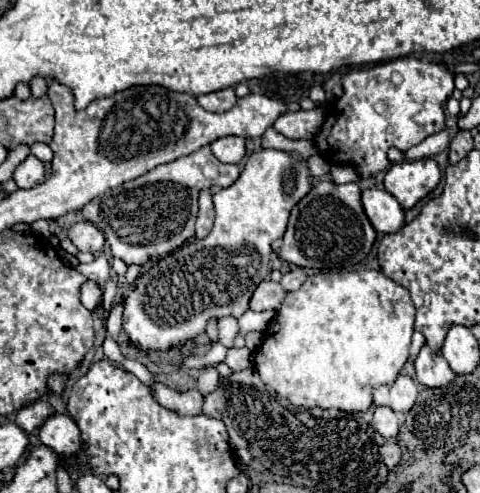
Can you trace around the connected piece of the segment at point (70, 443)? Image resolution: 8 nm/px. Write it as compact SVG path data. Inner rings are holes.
M65 414L49 416L39 430L39 438L45 446L49 446L53 452L57 452L59 456L65 456L65 458L83 450L81 432L79 432L77 424Z

